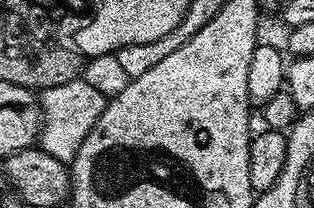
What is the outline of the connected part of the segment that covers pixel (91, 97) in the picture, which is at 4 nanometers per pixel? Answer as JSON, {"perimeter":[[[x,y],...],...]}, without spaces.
{"perimeter":[[[65,78],[59,86],[46,88],[40,93],[41,131],[39,147],[59,162],[68,165],[79,154],[79,146],[91,134],[97,119],[103,114],[107,103],[104,96],[93,84],[82,78]]]}

